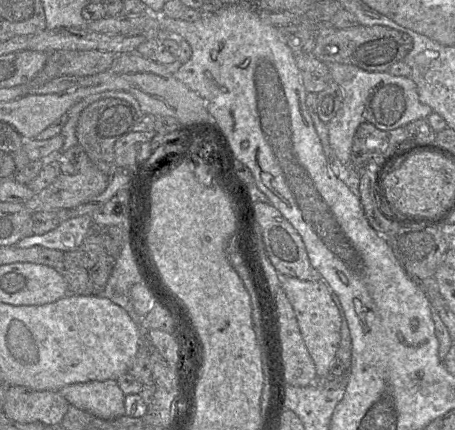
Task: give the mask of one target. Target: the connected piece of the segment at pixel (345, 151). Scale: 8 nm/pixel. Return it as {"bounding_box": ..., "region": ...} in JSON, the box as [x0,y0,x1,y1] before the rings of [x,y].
{"bounding_box":[326,62,433,167],"region":[[[335,62],[326,65],[333,82],[338,84],[343,92],[342,105],[327,124],[329,144],[338,166],[346,167],[350,164],[353,137],[361,124],[369,123],[381,131],[389,131],[418,119],[426,119],[433,112],[419,100],[416,85],[410,77],[393,76],[388,72],[368,72]]]}

